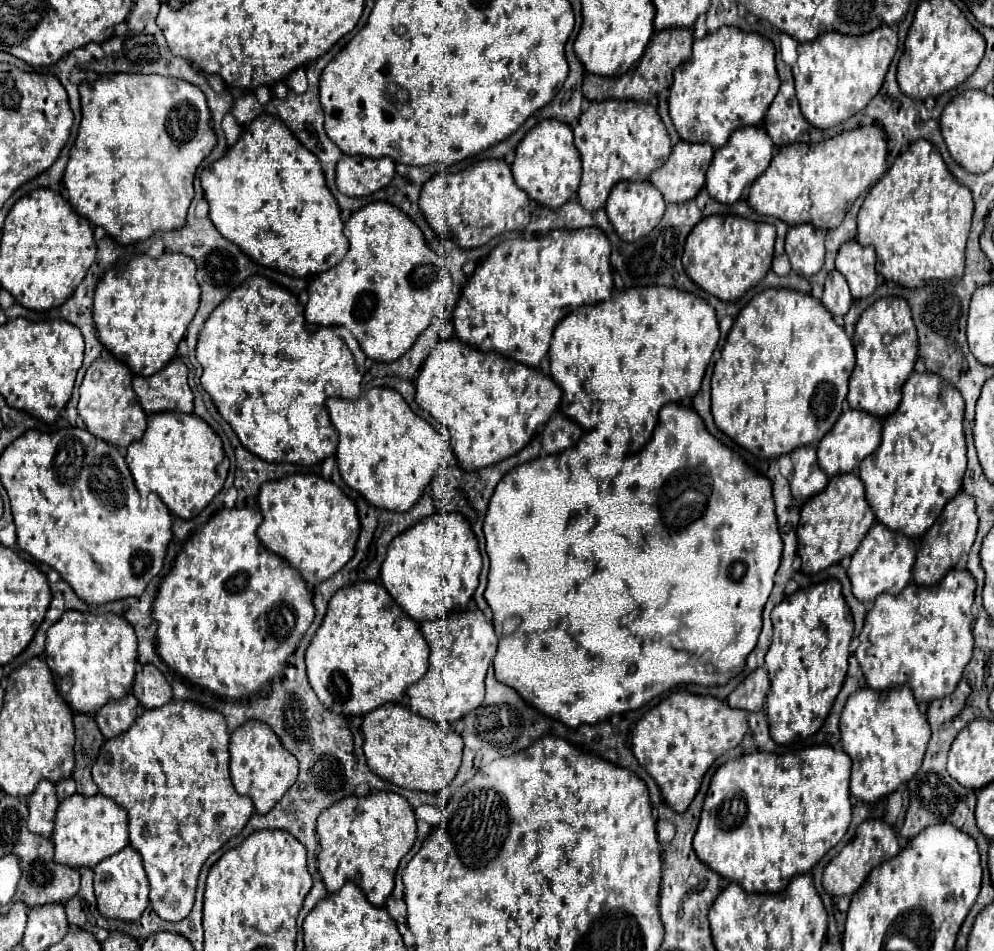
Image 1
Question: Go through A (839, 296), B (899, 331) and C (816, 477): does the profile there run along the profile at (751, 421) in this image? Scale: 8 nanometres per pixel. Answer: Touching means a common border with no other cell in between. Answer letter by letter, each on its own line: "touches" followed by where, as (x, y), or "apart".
A: touches (825, 307)
B: touches (853, 369)
C: touches (803, 445)

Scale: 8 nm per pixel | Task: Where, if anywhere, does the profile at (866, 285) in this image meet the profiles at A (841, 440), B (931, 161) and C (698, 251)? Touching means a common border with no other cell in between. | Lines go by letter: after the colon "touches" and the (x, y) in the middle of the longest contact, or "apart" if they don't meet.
A: apart
B: touches (875, 253)
C: apart

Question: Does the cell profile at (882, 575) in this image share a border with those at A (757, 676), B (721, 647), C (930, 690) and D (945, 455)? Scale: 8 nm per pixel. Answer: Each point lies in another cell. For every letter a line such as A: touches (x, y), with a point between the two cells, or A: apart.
A: apart
B: apart
C: touches (890, 593)
D: touches (895, 530)

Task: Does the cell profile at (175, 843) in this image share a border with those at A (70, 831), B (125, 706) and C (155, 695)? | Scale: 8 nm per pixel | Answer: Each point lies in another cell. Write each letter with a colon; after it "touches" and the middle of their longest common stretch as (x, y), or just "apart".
A: touches (124, 812)
B: touches (122, 731)
C: touches (159, 706)

